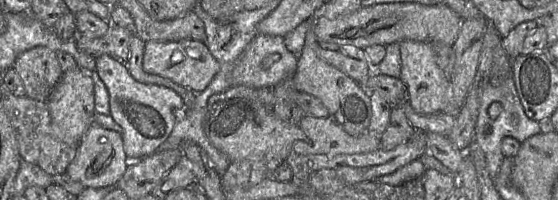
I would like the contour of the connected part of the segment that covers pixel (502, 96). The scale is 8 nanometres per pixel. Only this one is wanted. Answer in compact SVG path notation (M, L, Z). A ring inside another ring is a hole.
M509 76L498 86L488 84L480 97L478 115L474 128L474 140L484 152L487 170L492 179L494 179L503 162L504 155L501 150L503 138L512 137L518 142L523 143L529 137L541 132L539 122L530 119L524 112L519 96L516 91L514 77ZM498 102L502 106L502 112L496 117L491 118L488 113L490 105Z

